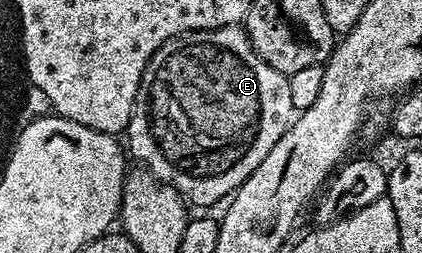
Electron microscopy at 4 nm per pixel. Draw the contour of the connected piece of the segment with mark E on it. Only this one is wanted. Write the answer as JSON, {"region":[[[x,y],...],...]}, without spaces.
{"region":[[[233,24],[216,30],[184,32],[164,42],[160,50],[152,54],[136,90],[136,102],[124,140],[127,140],[129,155],[133,159],[135,156],[137,163],[159,183],[176,189],[191,205],[204,208],[200,210],[210,210],[217,200],[225,201],[238,191],[252,170],[264,162],[264,154],[280,142],[295,116],[290,77],[268,66],[268,62],[256,54],[246,37],[245,27]]]}

